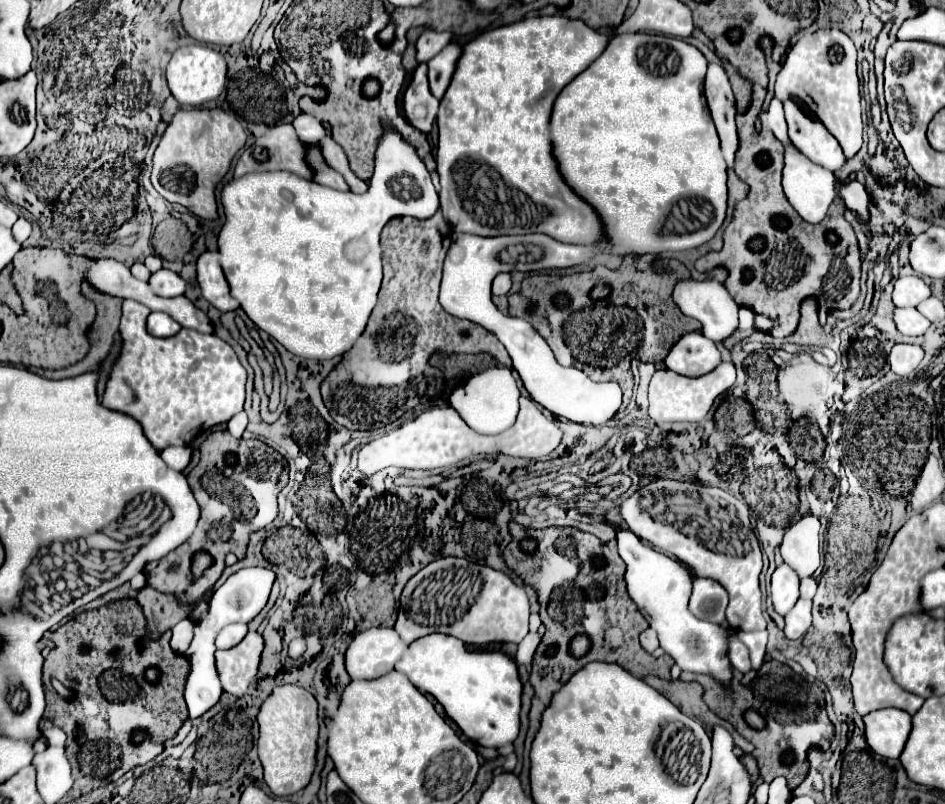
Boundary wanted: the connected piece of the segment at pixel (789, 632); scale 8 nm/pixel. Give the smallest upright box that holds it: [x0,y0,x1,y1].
[785,599,811,639]

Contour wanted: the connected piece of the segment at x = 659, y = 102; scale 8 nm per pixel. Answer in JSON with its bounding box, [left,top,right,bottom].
[551,33,727,253]

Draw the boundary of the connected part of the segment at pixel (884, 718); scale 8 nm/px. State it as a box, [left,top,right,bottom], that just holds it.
[863,709,913,759]

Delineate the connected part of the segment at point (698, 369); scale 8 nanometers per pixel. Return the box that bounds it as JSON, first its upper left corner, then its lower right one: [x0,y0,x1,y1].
[665,331,721,377]

